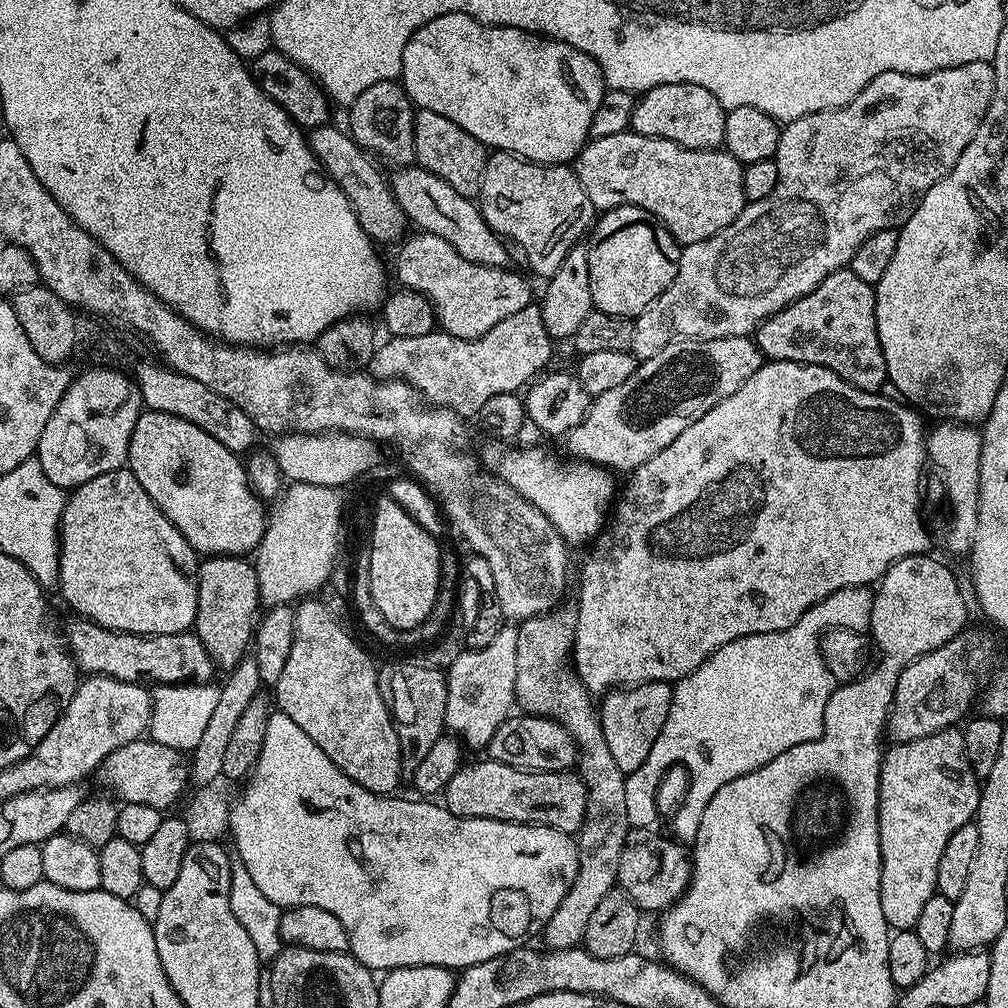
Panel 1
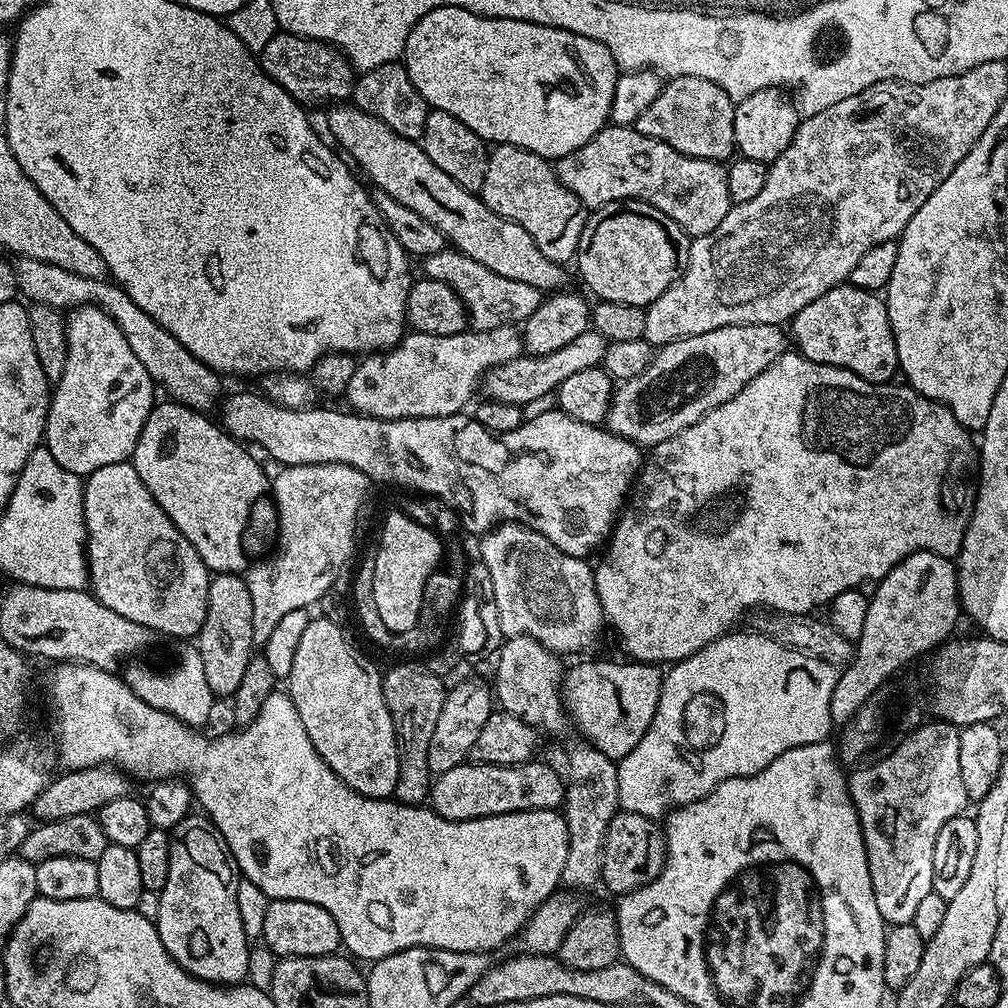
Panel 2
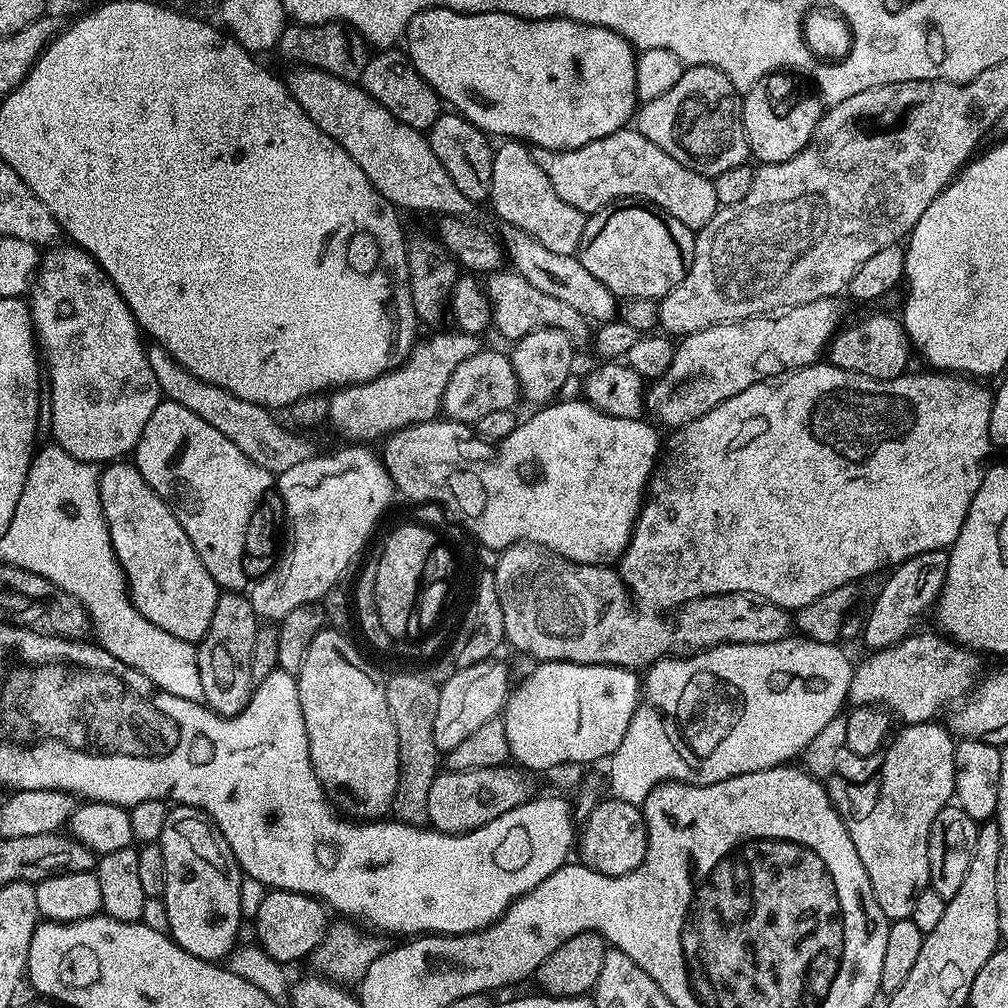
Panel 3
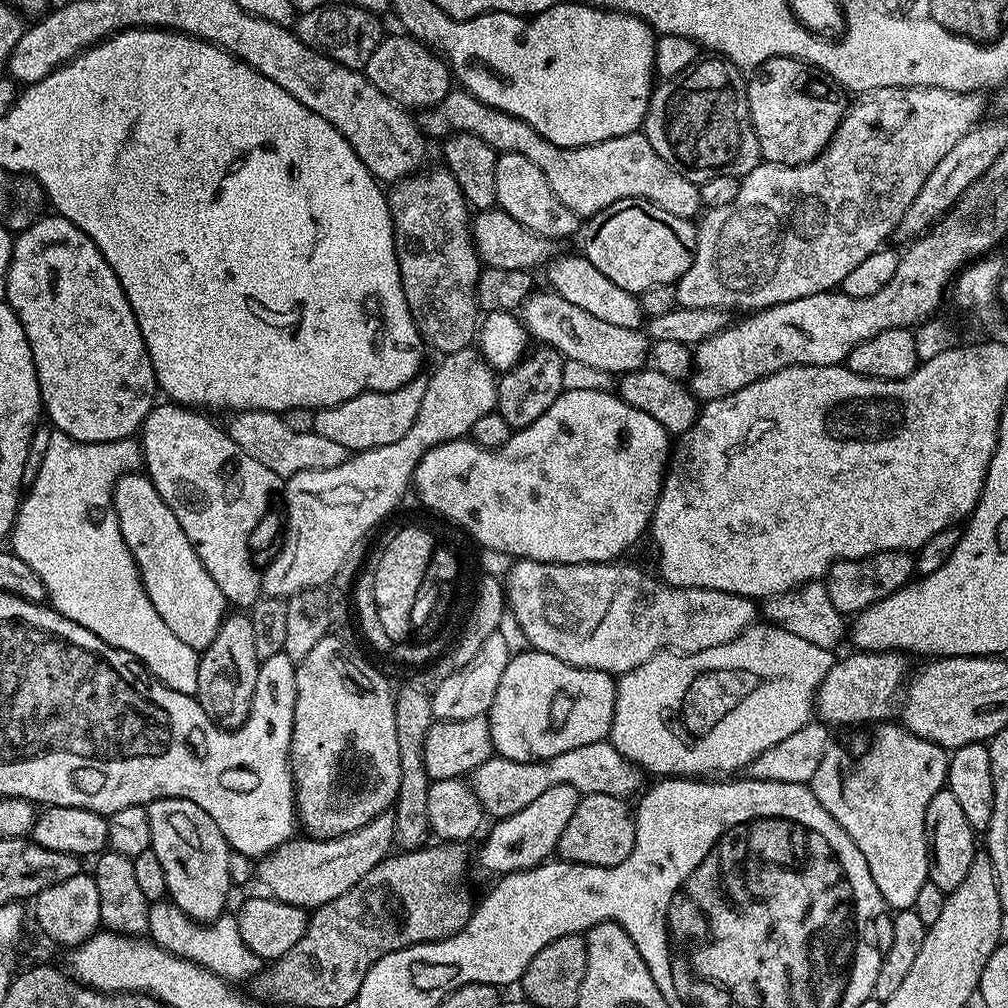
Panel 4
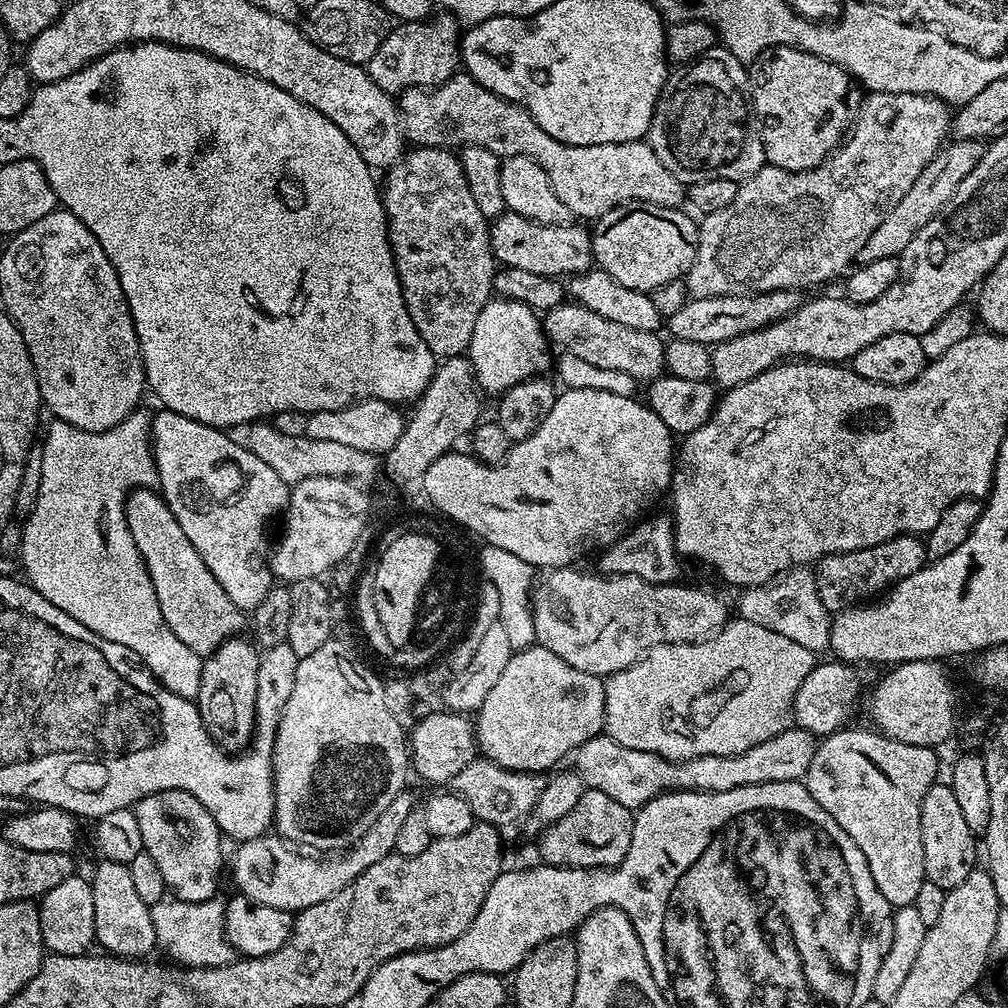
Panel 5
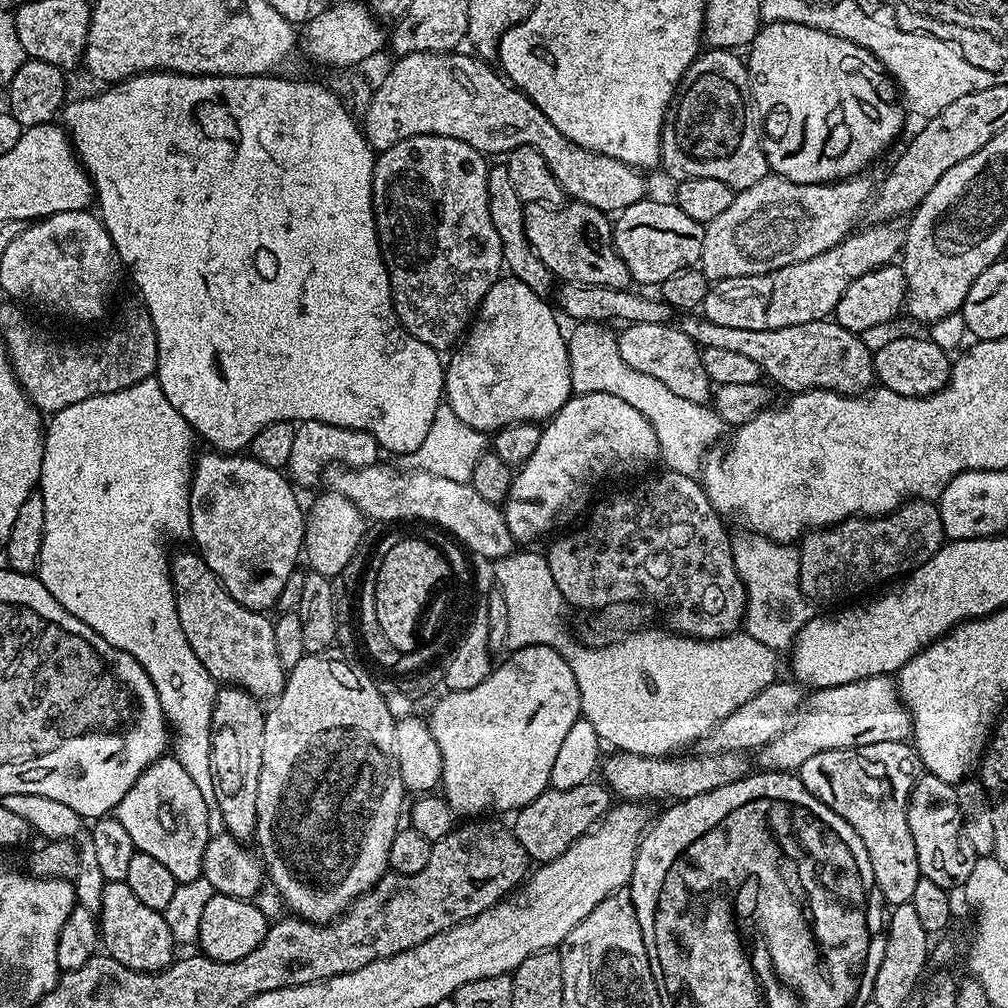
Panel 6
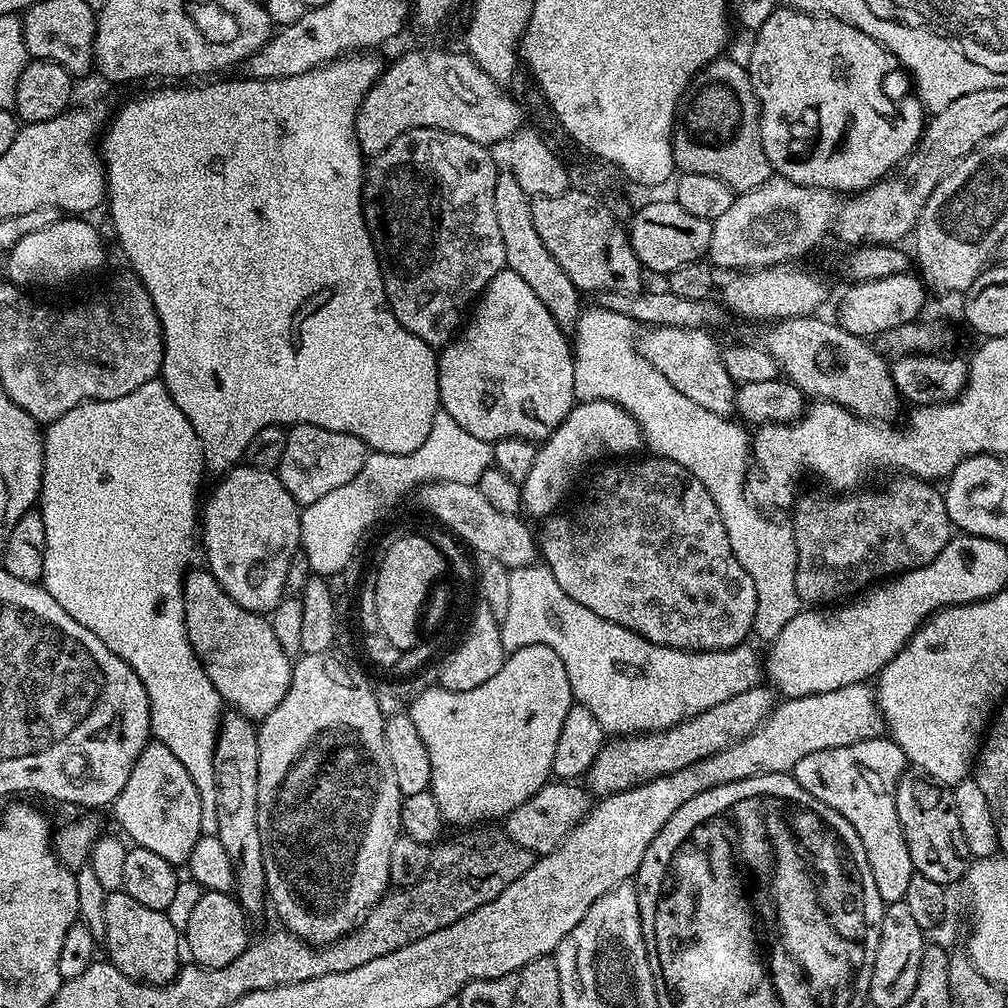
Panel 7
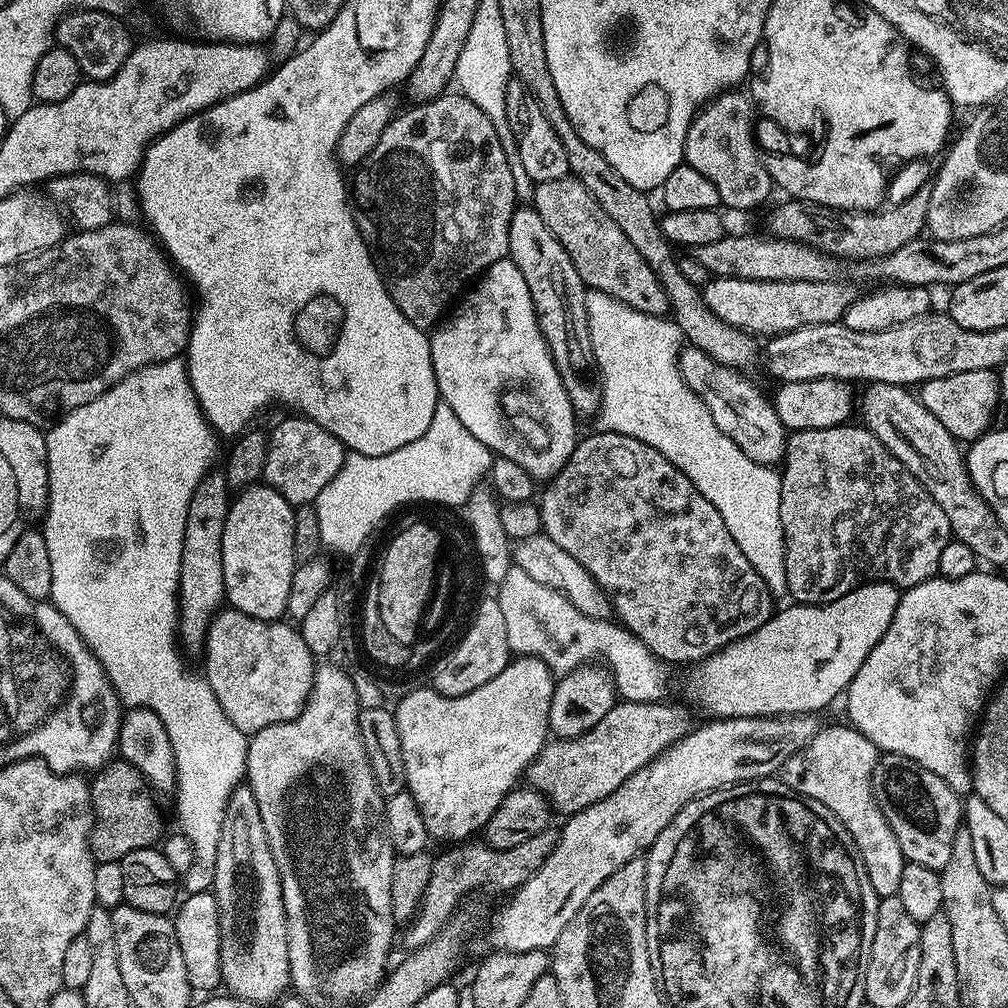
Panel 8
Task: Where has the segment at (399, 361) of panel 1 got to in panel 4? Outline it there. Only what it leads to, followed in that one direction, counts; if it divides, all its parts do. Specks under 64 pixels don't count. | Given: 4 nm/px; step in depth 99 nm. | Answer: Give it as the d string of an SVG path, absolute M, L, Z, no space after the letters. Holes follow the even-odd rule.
M417 378L389 392L363 392L338 406L321 408L314 418L314 431L338 442L352 454L378 446L390 446L390 442L398 442L398 438L414 426L414 418L418 418L418 406L422 406L422 394L426 394L427 385L427 379Z

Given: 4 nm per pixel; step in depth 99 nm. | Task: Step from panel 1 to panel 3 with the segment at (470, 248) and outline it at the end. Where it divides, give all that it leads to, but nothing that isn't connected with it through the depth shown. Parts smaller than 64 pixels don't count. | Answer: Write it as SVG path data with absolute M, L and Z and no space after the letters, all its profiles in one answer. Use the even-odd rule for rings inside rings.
M296 66L291 70L293 72L286 76L289 94L323 132L330 134L330 138L334 138L334 142L338 142L338 146L342 146L342 150L346 150L346 154L350 154L350 158L354 158L354 162L362 166L362 174L370 178L374 190L378 190L382 198L386 198L400 210L409 208L412 212L436 212L435 214L440 216L459 218L469 215L468 211L474 208L473 201L466 199L462 190L458 190L458 186L450 182L450 174L446 174L442 162L434 158L434 150L421 129L406 126L406 122L398 122L398 118L394 118L394 114L390 114L386 106L370 98L370 94L365 92L359 83L326 74L317 68ZM505 227L502 235L502 247L511 271L516 272L530 286L542 290L542 294L550 294L550 298L559 298L567 302L573 310L578 310L589 322L607 322L617 315L618 298L586 266L582 266L579 255L554 254L554 250L546 250L542 242L538 242L530 234L517 228Z

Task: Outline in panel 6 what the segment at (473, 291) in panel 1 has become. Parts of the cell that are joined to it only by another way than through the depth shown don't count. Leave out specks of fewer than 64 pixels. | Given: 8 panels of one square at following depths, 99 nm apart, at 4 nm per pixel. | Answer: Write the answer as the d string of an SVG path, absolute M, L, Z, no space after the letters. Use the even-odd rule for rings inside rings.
M632 322L625 328L628 329L621 334L620 341L615 341L614 347L620 353L622 362L626 362L626 366L630 366L642 374L650 374L650 378L658 378L658 382L662 382L662 386L670 386L670 390L674 390L674 394L678 394L678 398L686 398L695 404L704 404L707 401L707 396L709 399L710 381L700 364L700 357L697 350L698 346L679 326L673 326L668 322L662 324Z

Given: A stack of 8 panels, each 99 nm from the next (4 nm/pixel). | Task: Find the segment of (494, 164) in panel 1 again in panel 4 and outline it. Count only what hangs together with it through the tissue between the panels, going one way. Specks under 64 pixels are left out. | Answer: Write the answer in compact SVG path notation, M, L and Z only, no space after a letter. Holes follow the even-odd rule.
M501 152L496 157L494 170L494 186L496 187L496 203L510 218L522 222L535 236L545 236L548 240L559 242L567 236L581 231L582 220L576 215L554 190L550 190L550 182L546 182L546 174L530 162L530 158L522 158L522 154Z

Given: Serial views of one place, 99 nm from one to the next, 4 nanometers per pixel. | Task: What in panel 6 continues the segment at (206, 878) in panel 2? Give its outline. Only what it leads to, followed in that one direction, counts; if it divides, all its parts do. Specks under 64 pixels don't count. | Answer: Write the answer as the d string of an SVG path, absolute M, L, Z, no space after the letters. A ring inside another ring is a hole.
M161 758L141 776L126 798L122 798L114 815L126 826L138 852L158 858L174 874L177 884L192 884L201 879L204 871L209 807L198 786L194 786L194 778L186 774L179 760Z

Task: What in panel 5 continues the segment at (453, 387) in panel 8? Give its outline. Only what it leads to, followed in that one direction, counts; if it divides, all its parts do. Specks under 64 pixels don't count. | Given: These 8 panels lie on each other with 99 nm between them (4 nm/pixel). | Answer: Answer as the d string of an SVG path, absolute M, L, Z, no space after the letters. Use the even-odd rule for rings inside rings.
M493 298L478 314L474 334L468 343L466 359L475 383L488 392L503 394L516 384L539 377L548 368L550 341L542 327L542 320L523 300Z

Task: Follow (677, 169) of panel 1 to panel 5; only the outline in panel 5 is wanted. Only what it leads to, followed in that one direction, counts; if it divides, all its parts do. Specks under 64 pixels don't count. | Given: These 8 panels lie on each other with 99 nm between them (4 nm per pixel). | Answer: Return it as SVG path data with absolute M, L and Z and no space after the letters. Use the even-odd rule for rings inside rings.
M464 70L431 90L424 86L405 88L398 96L398 117L405 141L416 146L442 148L460 144L485 148L501 158L534 158L534 162L546 170L554 194L562 198L576 218L599 218L621 204L633 202L680 208L686 200L685 185L662 166L651 144L644 140L590 146L563 144L558 138L550 138L523 104L492 92Z

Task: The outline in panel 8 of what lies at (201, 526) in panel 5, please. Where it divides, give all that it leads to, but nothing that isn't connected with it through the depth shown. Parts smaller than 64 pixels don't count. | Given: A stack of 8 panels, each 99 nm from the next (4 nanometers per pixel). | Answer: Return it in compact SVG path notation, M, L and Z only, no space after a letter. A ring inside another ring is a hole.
M267 483L249 484L240 497L228 505L226 522L222 530L222 578L227 603L250 618L279 621L286 610L286 598L290 598L290 582L297 570L294 558L294 505L286 502L278 490L269 488Z

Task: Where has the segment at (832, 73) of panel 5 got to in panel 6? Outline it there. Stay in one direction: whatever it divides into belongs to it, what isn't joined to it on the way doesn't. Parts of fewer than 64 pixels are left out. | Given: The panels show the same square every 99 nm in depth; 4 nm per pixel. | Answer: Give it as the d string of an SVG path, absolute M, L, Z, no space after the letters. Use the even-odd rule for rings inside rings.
M767 23L761 27L753 38L750 47L747 49L746 63L748 66L748 79L752 81L752 98L757 109L768 108L768 117L762 120L764 153L768 159L769 169L775 175L785 176L790 182L799 184L827 184L837 180L855 175L855 172L866 160L872 159L884 146L884 143L895 134L904 116L892 104L887 104L880 97L880 92L876 89L876 79L882 76L881 69L874 63L872 53L865 48L860 48L848 40L843 40L837 36L831 36L828 32L820 29L813 29L808 25Z

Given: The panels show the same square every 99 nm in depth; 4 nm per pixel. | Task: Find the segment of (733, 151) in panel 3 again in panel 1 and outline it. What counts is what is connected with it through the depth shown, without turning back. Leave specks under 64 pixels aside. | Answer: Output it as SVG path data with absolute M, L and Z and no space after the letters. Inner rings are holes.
M686 82L658 85L637 99L630 128L643 136L669 140L683 148L720 148L726 130L726 109L704 86Z

